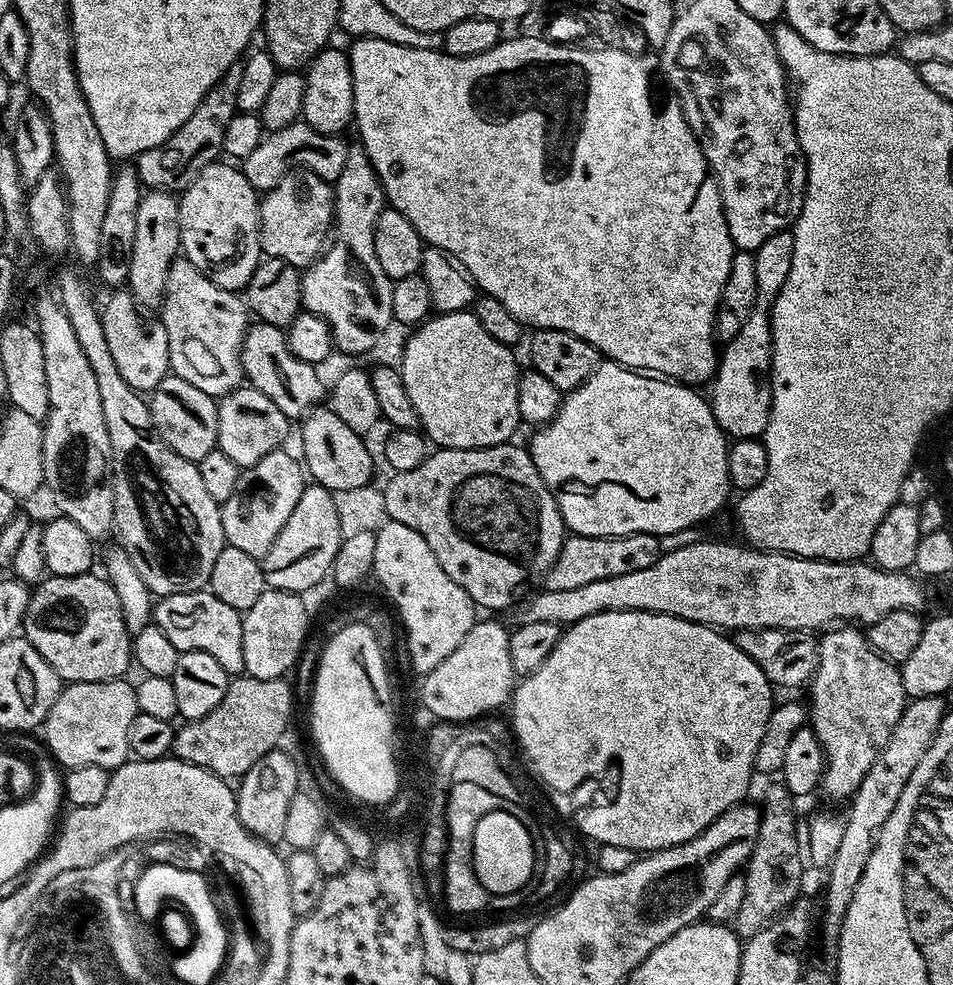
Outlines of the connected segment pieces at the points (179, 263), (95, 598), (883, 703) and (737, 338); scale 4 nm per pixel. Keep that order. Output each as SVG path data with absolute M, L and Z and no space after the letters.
M186 258L172 261L168 271L168 281L164 287L162 305L164 316L162 323L166 326L166 338L170 346L170 362L168 367L171 375L186 378L190 386L198 386L213 398L219 398L241 387L245 379L244 367L240 364L240 347L244 345L244 334L250 327L250 312L243 299L239 300L236 292L227 292L211 278L200 272Z
M49 575L31 589L22 612L23 635L68 684L121 679L134 660L122 602L107 579L96 575Z
M836 626L825 631L819 637L818 651L820 661L810 681L812 697L806 700L806 716L824 751L822 792L832 800L847 801L904 713L904 683L899 667L878 655L859 627Z
M785 230L778 234L770 234L762 246L758 246L754 253L754 274L758 281L758 294L754 310L750 310L750 318L742 325L742 330L734 334L732 340L723 345L718 356L716 375L711 381L712 396L710 403L712 413L718 426L732 438L760 438L763 437L768 419L772 413L772 303L778 298L782 286L790 274L790 266L794 259L794 238L791 231Z

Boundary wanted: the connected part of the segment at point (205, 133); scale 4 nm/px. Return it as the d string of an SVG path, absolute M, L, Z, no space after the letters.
M237 62L222 74L222 78L198 102L194 114L166 138L164 144L142 152L135 157L136 173L140 175L140 183L145 189L153 192L183 193L185 188L198 178L198 174L206 166L217 163L218 157L224 151L226 126L230 126L230 118L234 118L238 111L238 85L242 82L242 63Z

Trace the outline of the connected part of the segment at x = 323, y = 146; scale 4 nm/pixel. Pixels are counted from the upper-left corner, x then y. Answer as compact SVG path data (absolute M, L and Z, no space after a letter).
M297 122L277 132L268 132L254 150L242 162L244 176L257 193L268 192L285 174L297 168L307 168L323 180L335 182L346 166L349 141L343 135L327 136L314 130L309 124Z

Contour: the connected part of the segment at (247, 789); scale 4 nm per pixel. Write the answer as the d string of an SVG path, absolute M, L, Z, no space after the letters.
M273 750L267 752L244 776L239 777L236 794L236 813L247 835L268 846L276 846L284 839L286 830L286 814L290 814L290 806L294 794L301 791L300 772L288 752Z

